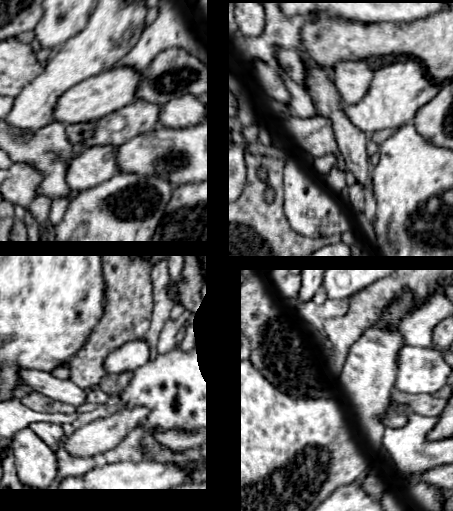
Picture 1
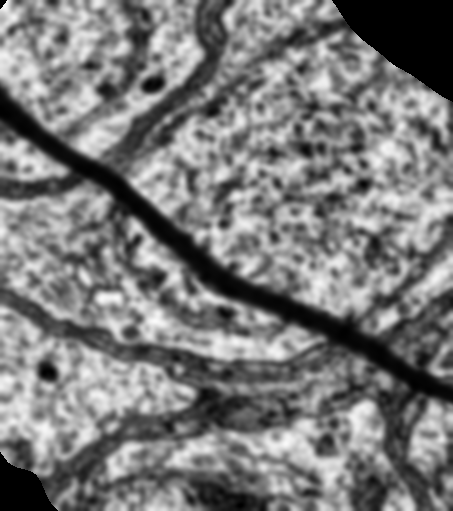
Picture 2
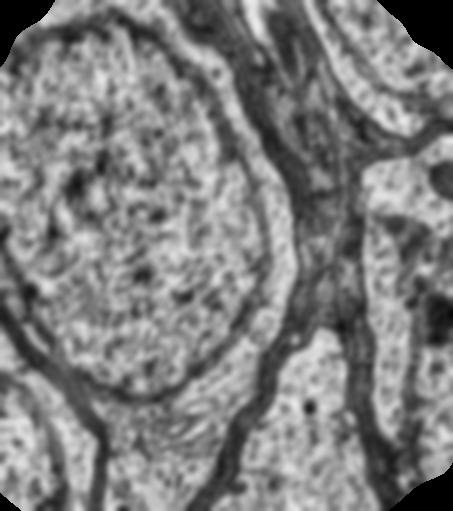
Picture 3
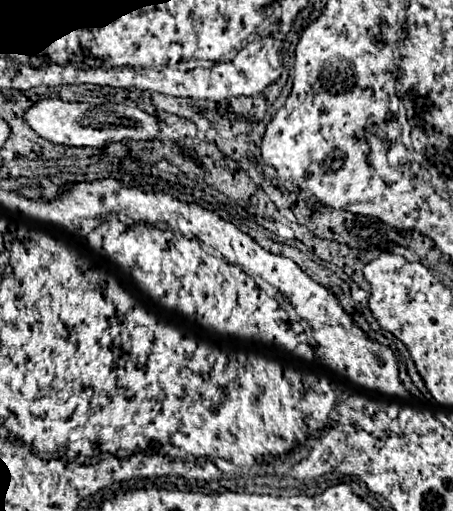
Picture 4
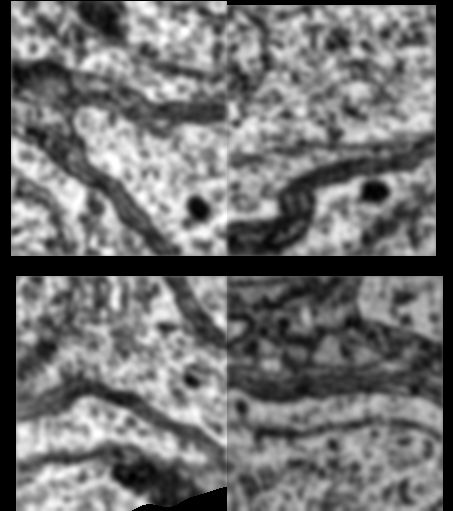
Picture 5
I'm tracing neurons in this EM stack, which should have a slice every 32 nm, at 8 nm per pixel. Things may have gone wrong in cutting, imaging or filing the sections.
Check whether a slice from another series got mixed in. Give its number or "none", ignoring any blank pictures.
1

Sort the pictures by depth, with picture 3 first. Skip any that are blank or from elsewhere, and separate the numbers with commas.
3, 4, 2, 5

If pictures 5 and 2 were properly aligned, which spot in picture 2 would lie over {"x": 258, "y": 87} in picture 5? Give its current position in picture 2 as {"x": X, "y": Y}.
{"x": 297, "y": 121}

